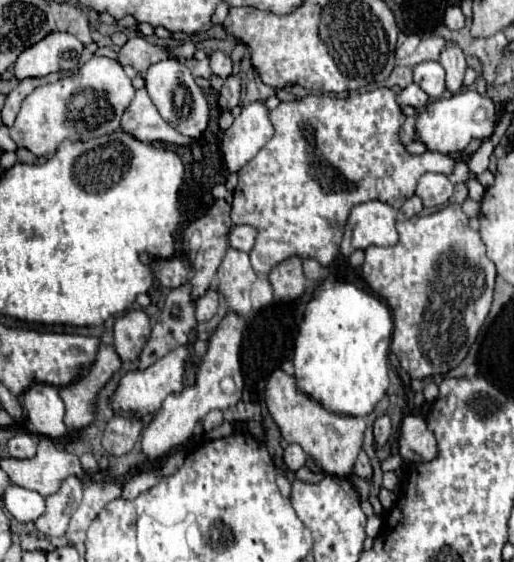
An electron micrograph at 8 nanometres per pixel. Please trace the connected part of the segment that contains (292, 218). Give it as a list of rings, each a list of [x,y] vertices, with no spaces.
[[[376,89],[362,95],[350,95],[346,99],[310,95],[296,103],[280,103],[270,111],[270,121],[274,123],[274,137],[258,151],[258,155],[238,171],[238,187],[234,189],[232,221],[252,225],[258,231],[256,245],[250,251],[250,261],[260,279],[268,279],[272,267],[288,259],[292,253],[300,257],[314,257],[322,265],[328,265],[336,255],[342,241],[342,231],[346,227],[348,213],[352,205],[366,203],[368,199],[380,199],[382,203],[394,205],[410,199],[416,191],[416,181],[432,171],[450,175],[456,161],[444,153],[422,153],[408,155],[398,141],[400,125],[404,123],[400,105],[394,91]]]

